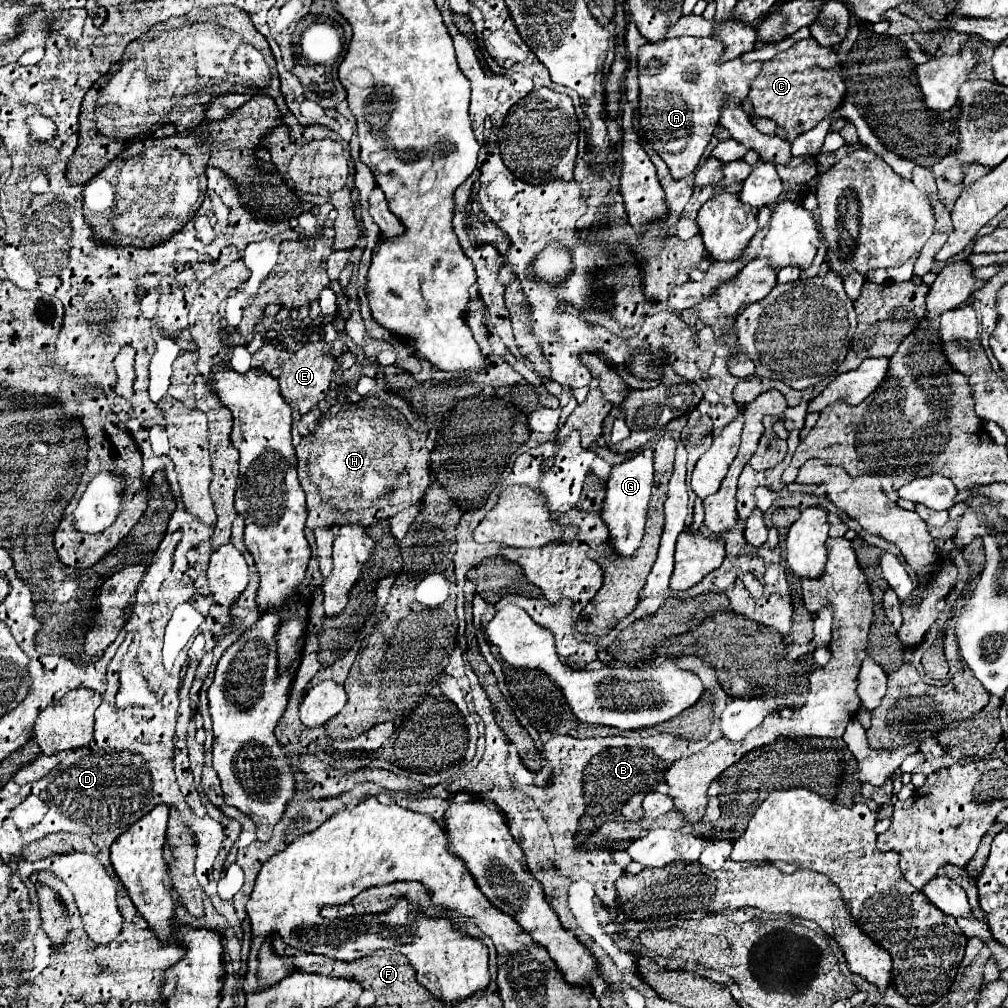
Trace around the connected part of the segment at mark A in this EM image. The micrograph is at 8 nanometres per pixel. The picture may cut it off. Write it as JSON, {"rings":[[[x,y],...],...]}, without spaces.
{"rings":[[[673,38],[661,44],[645,44],[639,50],[641,84],[641,130],[645,140],[665,160],[675,180],[695,172],[699,160],[713,138],[725,96],[743,100],[749,94],[749,82],[759,74],[761,64],[743,64],[739,58],[717,66],[723,46],[715,38]]]}

